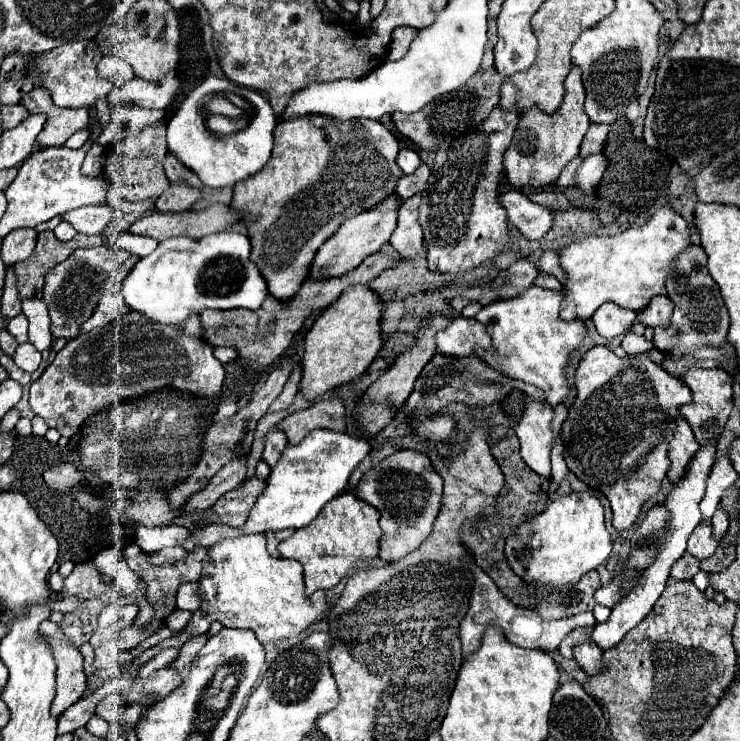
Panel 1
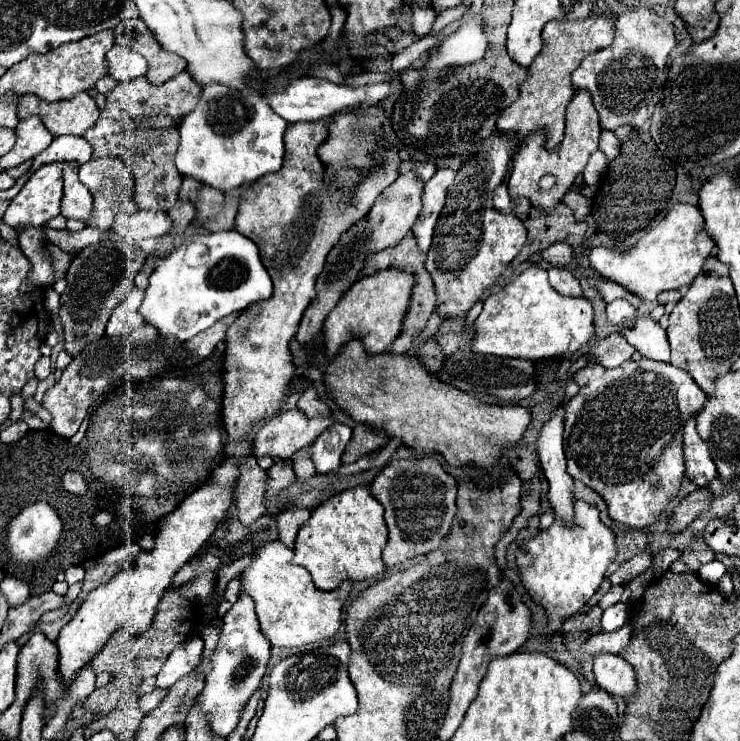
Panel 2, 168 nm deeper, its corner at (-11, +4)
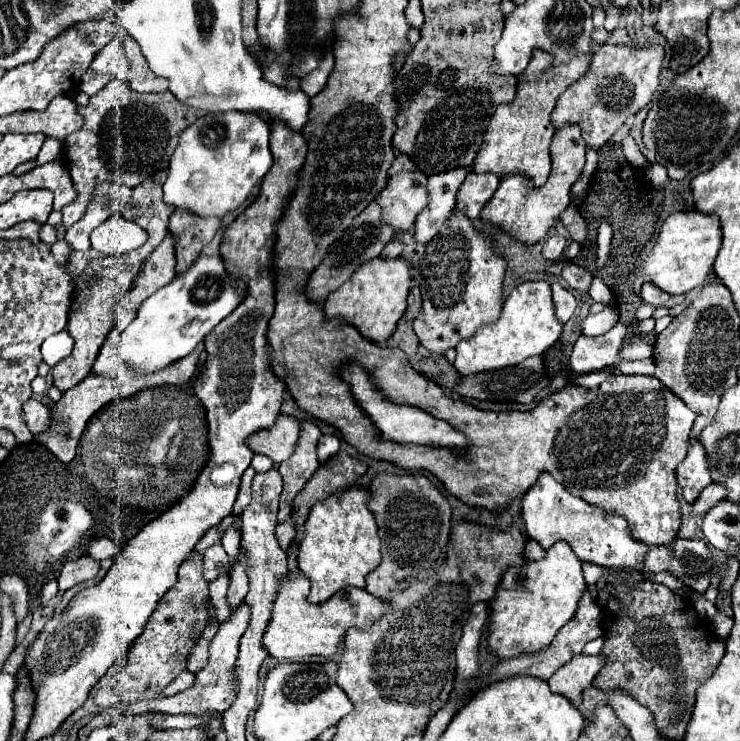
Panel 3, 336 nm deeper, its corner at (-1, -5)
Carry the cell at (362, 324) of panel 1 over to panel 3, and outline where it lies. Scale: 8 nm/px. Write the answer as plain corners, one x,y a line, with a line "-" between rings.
372,258
364,262
338,290
334,290
326,302
324,312
326,318
340,316
348,324
354,324
356,330
372,340
384,342
392,336
398,320
406,310
406,296
410,290
410,262
402,258

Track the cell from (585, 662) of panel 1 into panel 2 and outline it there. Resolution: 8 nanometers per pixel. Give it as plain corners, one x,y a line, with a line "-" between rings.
598,653
594,657
594,677
598,687
618,697
630,697
636,691
634,669
620,655

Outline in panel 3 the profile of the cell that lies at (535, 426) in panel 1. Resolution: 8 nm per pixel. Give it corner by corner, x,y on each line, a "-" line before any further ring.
542,474
536,484
526,492
522,500
522,514
520,514
526,534
536,540
544,550
548,550
554,542
564,540
576,552
580,560
600,564
606,568
618,570
634,570
642,578
650,580
652,574
644,572
644,558
648,544
632,538
628,532
628,522
622,516
606,514
602,508
590,506
578,496
572,496
562,484
558,484
552,474

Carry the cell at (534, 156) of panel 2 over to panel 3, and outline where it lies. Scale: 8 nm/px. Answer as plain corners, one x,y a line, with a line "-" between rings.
566,126
556,130
552,140
552,170
546,184
542,188
534,188
532,182
524,176
504,176
490,202
482,208
482,222
504,230
524,246
532,246
544,240
560,212
570,204
570,188
582,174
584,154
586,142
582,138
580,126

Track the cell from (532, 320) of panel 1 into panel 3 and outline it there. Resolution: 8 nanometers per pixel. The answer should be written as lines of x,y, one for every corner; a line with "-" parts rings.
524,282
512,290
506,298
500,318
494,324
480,328
472,338
462,340
456,346
456,370
462,376
470,376
476,372
498,370
506,366
516,366
524,362
528,356
542,354
548,350
562,334
562,324
556,320
552,306
552,290
548,282

